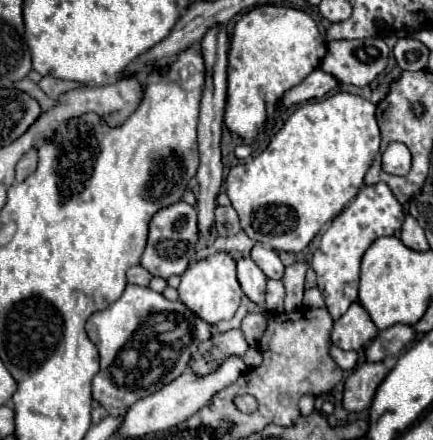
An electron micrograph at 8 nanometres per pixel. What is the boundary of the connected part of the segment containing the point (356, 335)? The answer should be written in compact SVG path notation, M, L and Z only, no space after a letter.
M355 301L347 309L347 313L335 321L333 331L331 331L331 341L335 347L341 347L345 351L349 349L359 351L377 335L377 331L379 329L371 321L365 307L359 301Z

